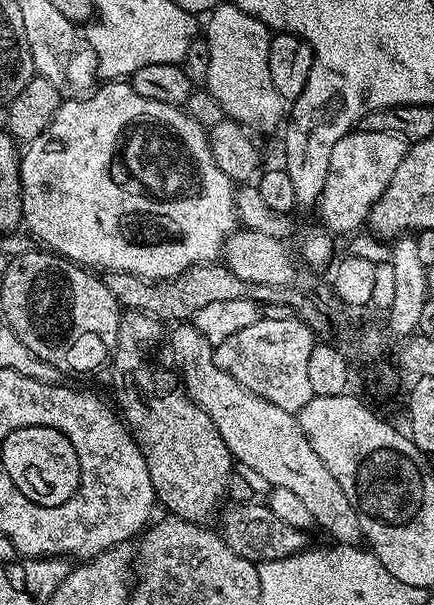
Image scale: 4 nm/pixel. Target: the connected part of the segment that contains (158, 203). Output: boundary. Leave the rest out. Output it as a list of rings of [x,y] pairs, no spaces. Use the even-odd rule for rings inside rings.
[[[107,82],[96,87],[92,96],[80,100],[63,100],[57,114],[53,114],[53,122],[49,122],[47,129],[22,149],[19,165],[23,191],[23,224],[26,231],[38,243],[40,240],[44,249],[54,252],[56,256],[64,256],[88,270],[98,270],[103,274],[128,272],[152,282],[171,280],[197,264],[218,261],[227,241],[237,231],[237,188],[215,160],[215,151],[211,149],[208,133],[182,107],[153,102],[153,98],[141,98],[141,94],[137,94],[137,90],[133,90],[127,82]]]

